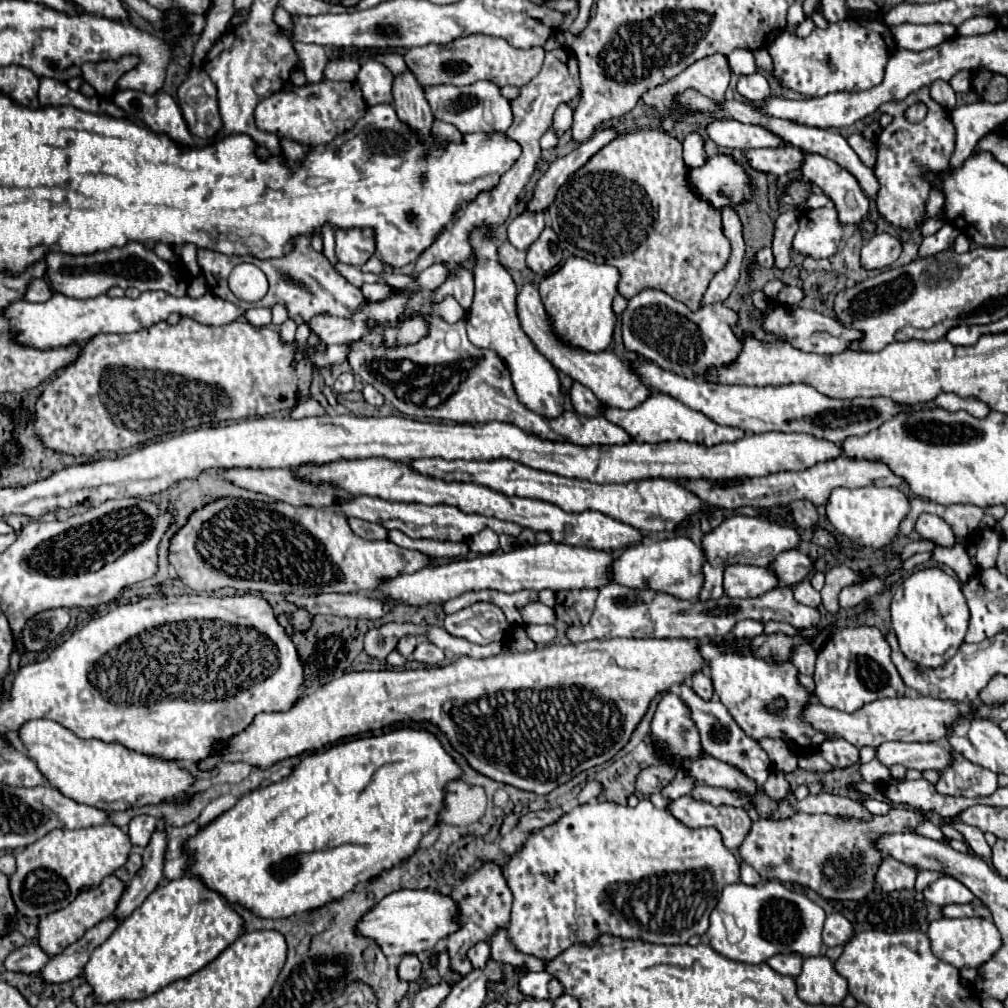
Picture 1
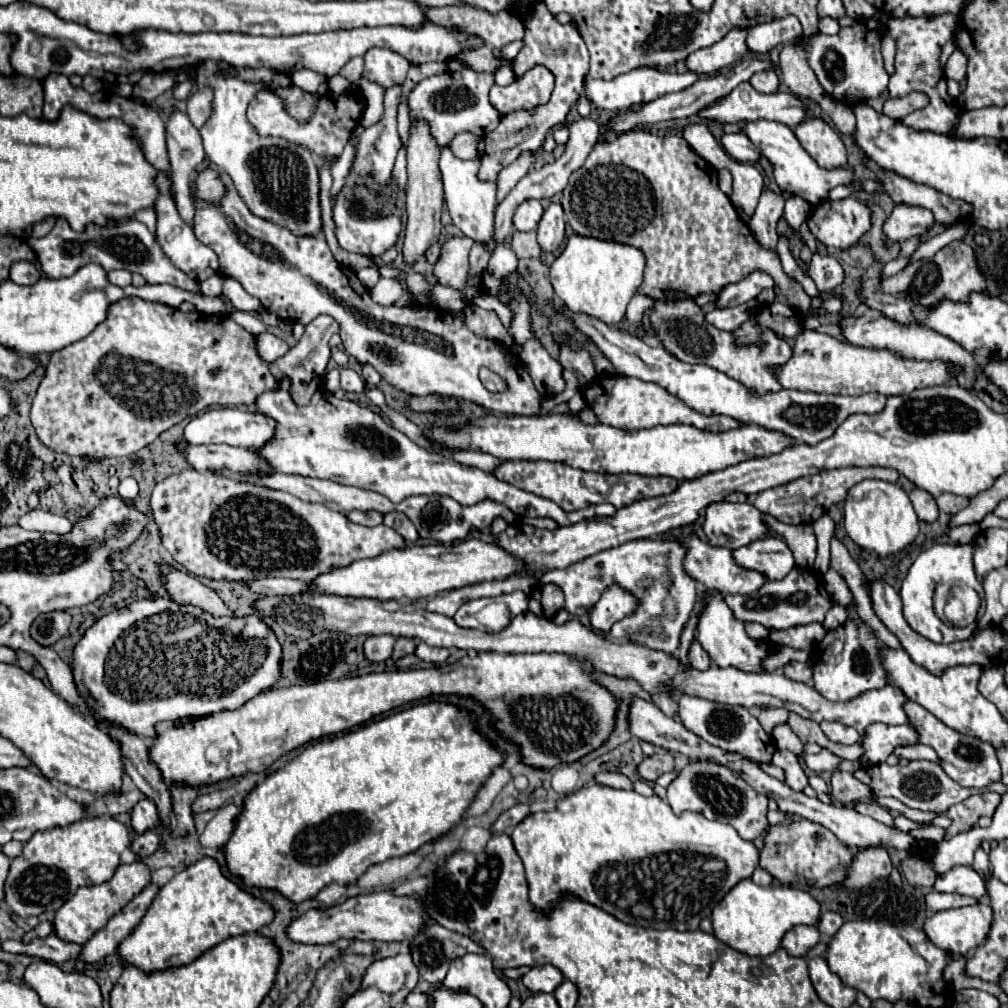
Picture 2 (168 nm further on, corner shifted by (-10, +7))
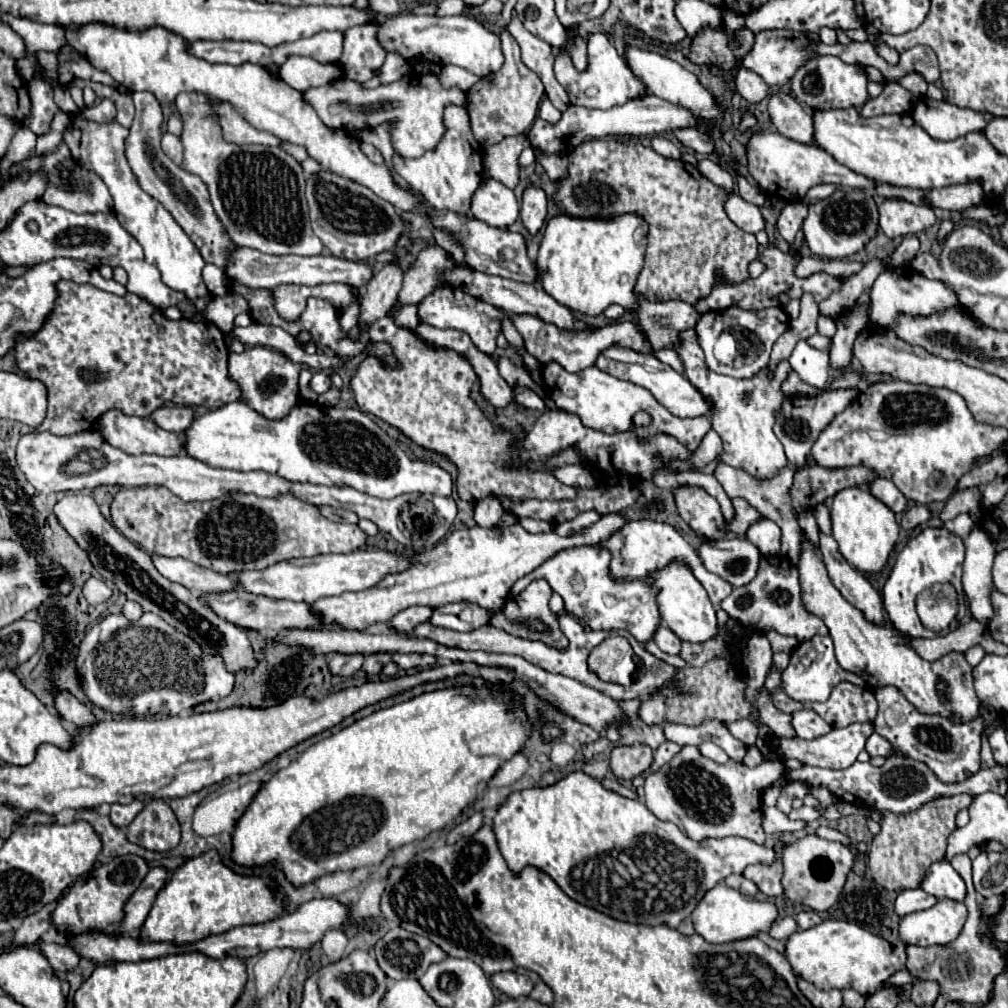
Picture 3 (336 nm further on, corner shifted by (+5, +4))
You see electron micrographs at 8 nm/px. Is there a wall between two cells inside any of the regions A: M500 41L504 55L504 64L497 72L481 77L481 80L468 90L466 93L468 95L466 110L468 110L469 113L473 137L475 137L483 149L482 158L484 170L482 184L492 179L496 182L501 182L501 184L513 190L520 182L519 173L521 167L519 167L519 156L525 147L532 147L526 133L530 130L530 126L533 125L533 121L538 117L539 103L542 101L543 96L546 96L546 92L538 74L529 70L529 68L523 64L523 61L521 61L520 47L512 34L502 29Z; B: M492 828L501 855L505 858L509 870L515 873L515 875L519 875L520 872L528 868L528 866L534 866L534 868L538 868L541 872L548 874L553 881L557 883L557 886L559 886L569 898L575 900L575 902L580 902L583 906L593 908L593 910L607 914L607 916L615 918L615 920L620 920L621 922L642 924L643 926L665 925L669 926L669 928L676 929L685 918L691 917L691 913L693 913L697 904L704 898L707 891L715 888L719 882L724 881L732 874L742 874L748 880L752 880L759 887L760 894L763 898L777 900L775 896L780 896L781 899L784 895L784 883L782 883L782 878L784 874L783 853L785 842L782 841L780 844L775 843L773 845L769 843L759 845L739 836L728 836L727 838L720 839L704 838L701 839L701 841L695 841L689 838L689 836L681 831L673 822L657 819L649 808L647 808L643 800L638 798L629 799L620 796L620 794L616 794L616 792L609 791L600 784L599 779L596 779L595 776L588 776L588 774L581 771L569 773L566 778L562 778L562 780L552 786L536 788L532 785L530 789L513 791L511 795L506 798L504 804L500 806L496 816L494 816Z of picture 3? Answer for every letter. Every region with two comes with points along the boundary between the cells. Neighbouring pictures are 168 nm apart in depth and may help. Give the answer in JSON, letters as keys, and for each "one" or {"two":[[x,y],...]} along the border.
{"A":{"two":[[525,133],[503,137],[483,150]]},"B":{"two":[[773,845],[773,860],[771,862],[750,864],[742,873]]}}

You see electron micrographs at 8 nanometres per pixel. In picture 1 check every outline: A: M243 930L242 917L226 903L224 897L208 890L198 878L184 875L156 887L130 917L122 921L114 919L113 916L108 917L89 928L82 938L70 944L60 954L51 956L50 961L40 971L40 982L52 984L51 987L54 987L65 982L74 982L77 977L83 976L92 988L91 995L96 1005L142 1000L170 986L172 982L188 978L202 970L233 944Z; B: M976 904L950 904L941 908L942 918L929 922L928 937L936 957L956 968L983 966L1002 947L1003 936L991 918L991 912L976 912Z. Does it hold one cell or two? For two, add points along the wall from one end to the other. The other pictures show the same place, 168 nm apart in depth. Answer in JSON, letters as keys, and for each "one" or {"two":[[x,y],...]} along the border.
{"A":{"two":[[119,921],[113,932],[89,955],[82,970],[82,975]]},"B":{"two":[[944,917],[988,916],[990,918]]}}

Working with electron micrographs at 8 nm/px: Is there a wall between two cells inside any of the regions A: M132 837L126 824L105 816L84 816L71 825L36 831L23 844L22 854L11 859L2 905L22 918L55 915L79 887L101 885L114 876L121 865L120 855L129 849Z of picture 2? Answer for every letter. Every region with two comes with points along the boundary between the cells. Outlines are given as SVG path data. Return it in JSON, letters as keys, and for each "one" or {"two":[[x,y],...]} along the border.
{"A":"one"}

